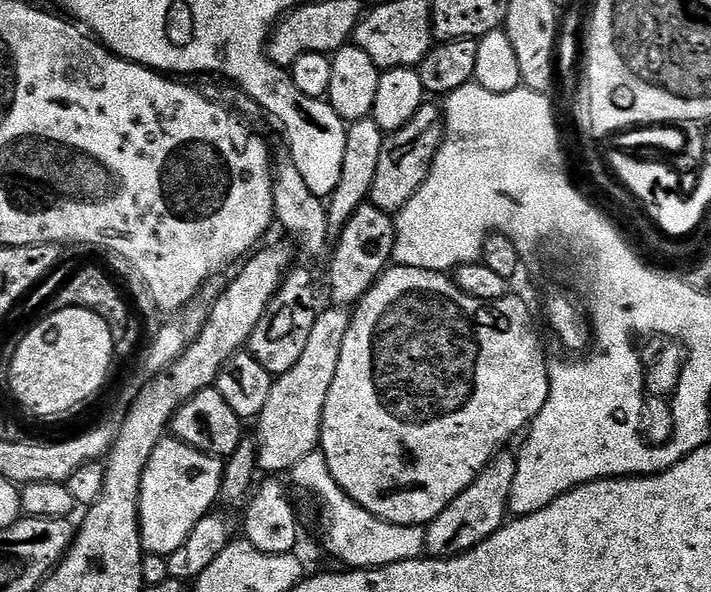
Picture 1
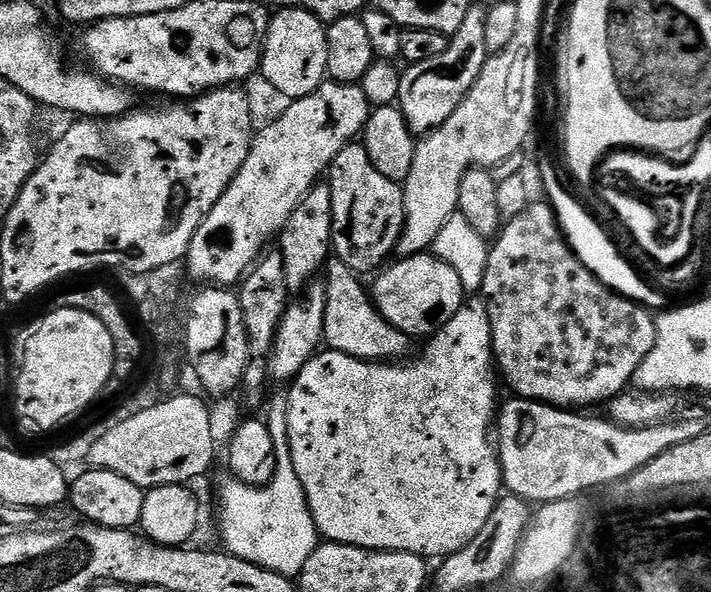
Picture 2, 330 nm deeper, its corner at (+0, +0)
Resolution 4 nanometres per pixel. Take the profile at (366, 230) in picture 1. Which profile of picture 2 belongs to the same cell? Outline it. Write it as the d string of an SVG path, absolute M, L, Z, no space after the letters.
M358 142L348 144L334 158L328 171L328 185L332 194L335 259L341 260L354 273L375 273L389 259L387 256L395 253L400 231L404 228L403 187L373 166L364 146Z

